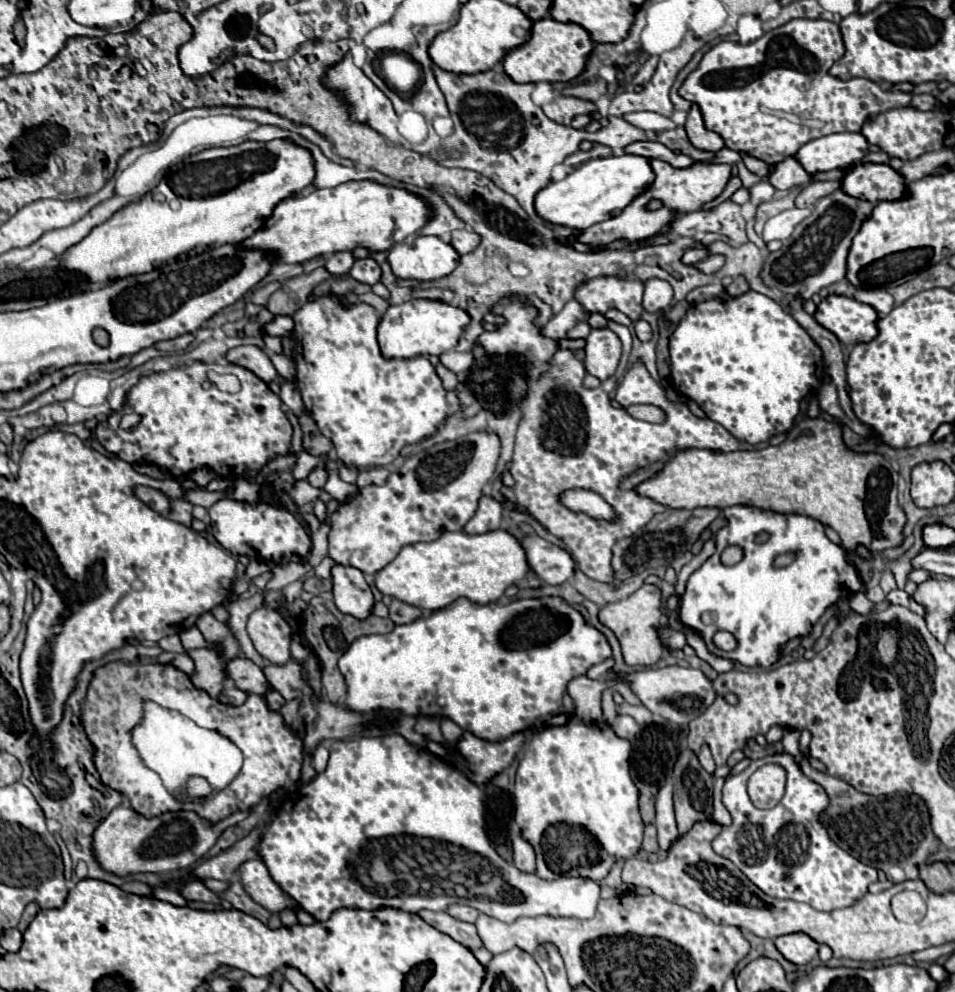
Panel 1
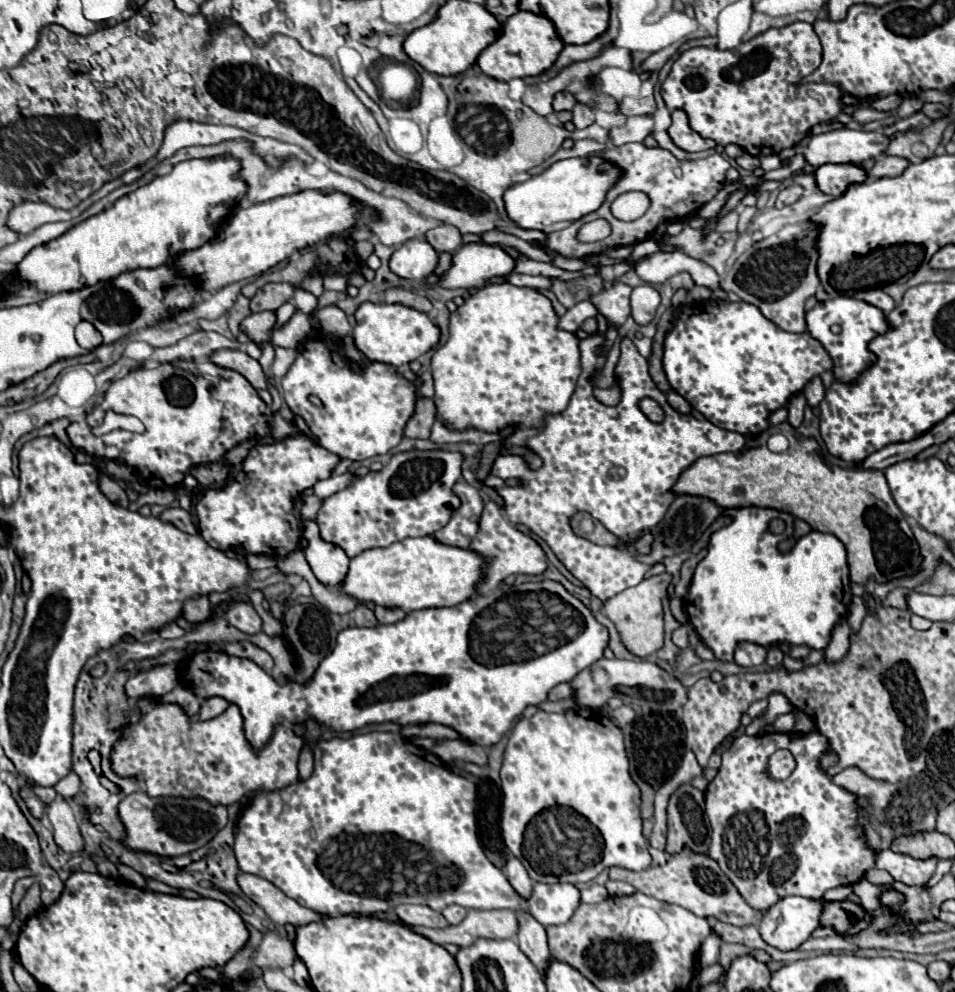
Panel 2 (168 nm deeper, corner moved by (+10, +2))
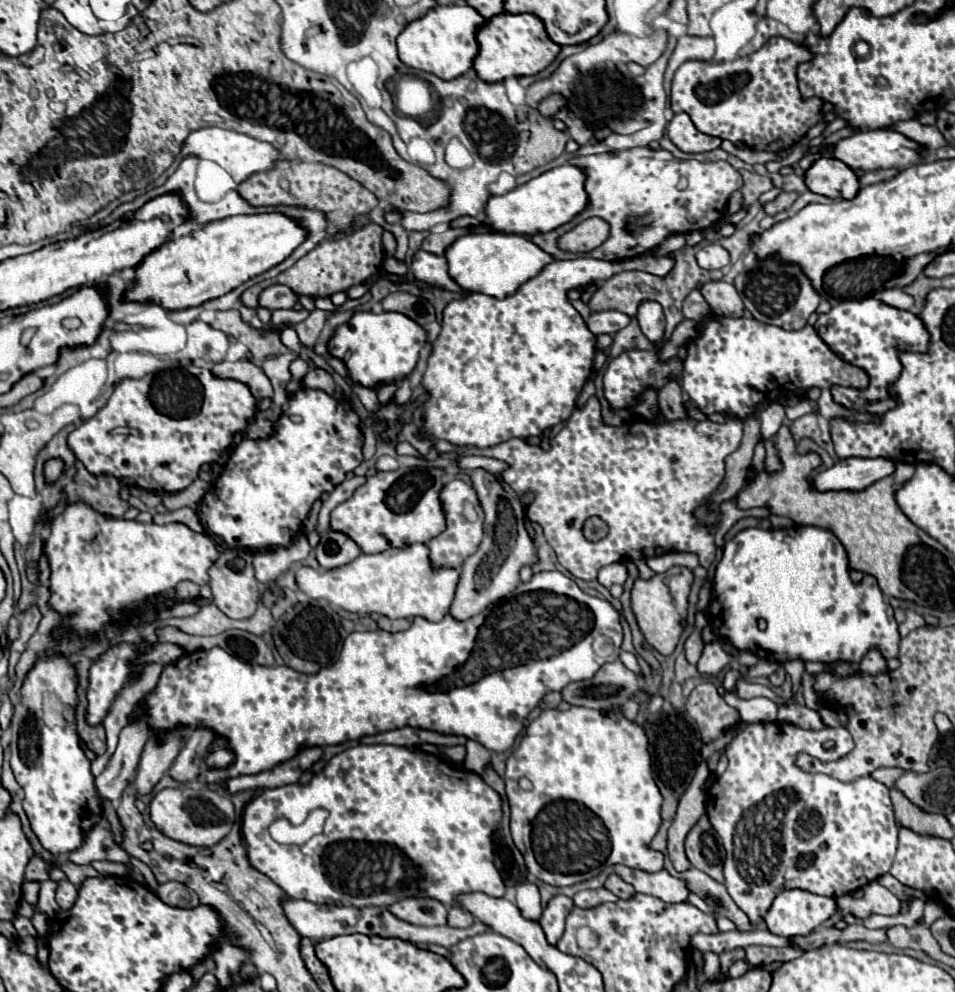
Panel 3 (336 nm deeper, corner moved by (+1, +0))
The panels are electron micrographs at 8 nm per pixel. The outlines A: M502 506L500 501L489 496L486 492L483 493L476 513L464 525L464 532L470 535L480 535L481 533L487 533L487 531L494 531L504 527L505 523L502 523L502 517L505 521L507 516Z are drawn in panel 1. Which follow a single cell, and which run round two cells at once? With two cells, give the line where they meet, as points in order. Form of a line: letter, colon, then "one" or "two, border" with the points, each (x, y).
A: one

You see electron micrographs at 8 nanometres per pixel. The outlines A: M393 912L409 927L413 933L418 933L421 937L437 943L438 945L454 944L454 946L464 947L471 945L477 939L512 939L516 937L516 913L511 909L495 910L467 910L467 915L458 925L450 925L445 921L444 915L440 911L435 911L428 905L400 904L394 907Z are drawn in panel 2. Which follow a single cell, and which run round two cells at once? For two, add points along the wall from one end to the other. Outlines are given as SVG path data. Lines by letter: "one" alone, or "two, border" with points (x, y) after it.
A: two, border (405, 924), (420, 924), (429, 927), (444, 927), (449, 924)

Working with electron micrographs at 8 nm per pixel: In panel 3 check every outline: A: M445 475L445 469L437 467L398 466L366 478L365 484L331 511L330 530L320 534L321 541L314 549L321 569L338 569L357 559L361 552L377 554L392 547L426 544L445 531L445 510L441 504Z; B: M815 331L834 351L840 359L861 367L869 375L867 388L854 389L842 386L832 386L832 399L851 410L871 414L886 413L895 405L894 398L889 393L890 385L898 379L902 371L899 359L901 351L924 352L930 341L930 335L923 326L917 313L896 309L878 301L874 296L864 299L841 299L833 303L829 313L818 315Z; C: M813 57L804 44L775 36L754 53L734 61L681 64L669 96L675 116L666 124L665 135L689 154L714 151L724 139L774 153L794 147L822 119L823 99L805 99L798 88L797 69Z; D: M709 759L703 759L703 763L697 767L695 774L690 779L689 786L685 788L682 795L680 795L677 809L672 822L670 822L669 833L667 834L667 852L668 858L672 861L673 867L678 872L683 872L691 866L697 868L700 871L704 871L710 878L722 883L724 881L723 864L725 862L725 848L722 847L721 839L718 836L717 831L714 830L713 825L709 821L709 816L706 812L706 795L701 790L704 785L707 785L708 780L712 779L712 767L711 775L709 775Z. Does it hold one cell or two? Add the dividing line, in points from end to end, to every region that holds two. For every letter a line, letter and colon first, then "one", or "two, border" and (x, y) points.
A: two, border (330, 530), (346, 534), (362, 551)
B: one
C: two, border (675, 114), (681, 111), (684, 112), (699, 130), (710, 136), (722, 139)
D: two, border (704, 814), (690, 827), (683, 841), (684, 853), (691, 865)

